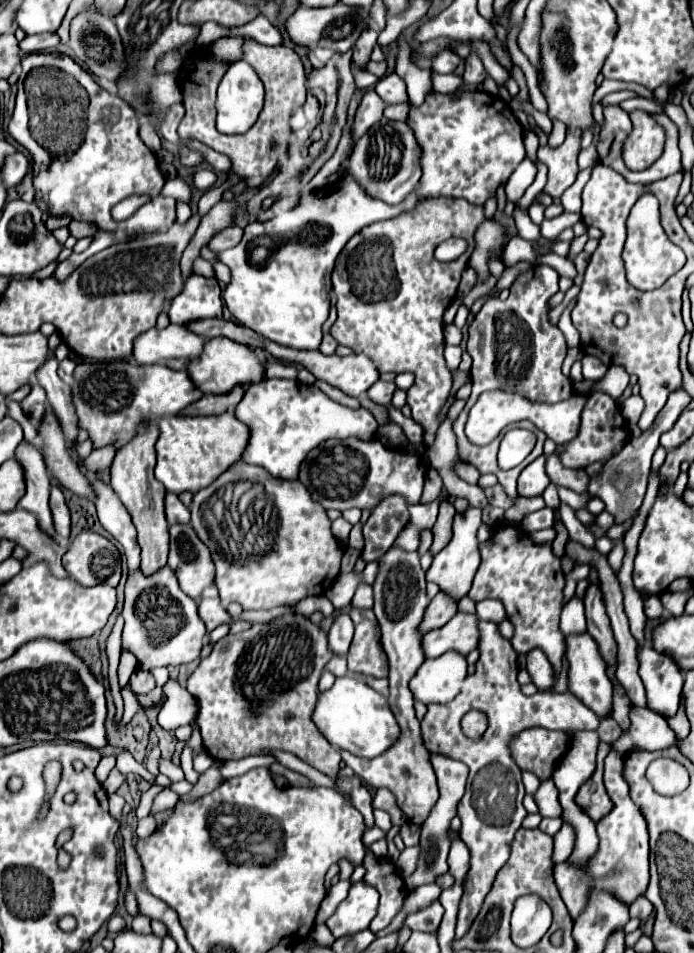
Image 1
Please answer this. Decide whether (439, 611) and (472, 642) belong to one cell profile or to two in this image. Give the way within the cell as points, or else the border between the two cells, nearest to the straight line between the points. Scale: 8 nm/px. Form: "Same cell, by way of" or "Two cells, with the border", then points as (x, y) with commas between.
Two cells, with the border (425, 632), (443, 627), (459, 612)

